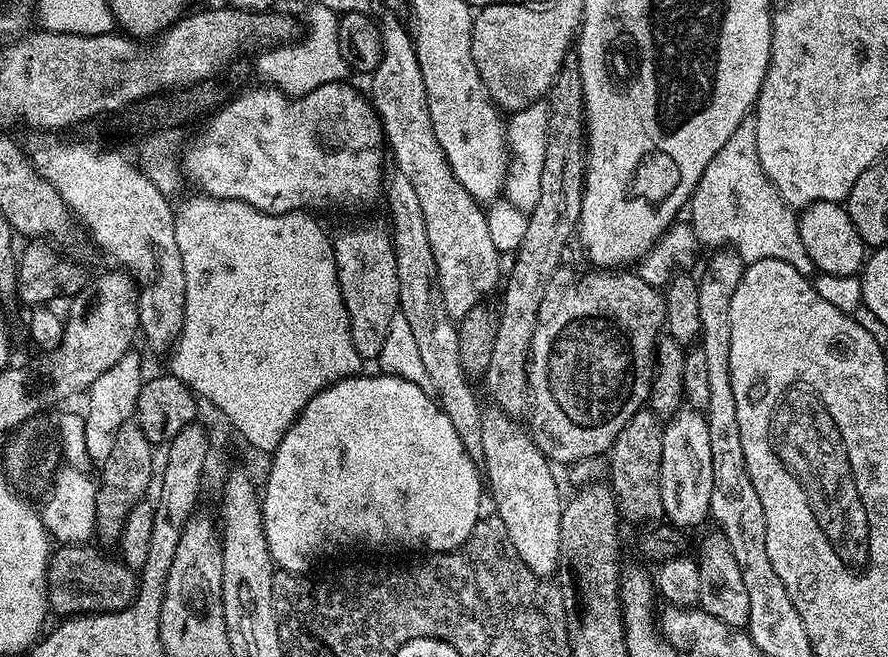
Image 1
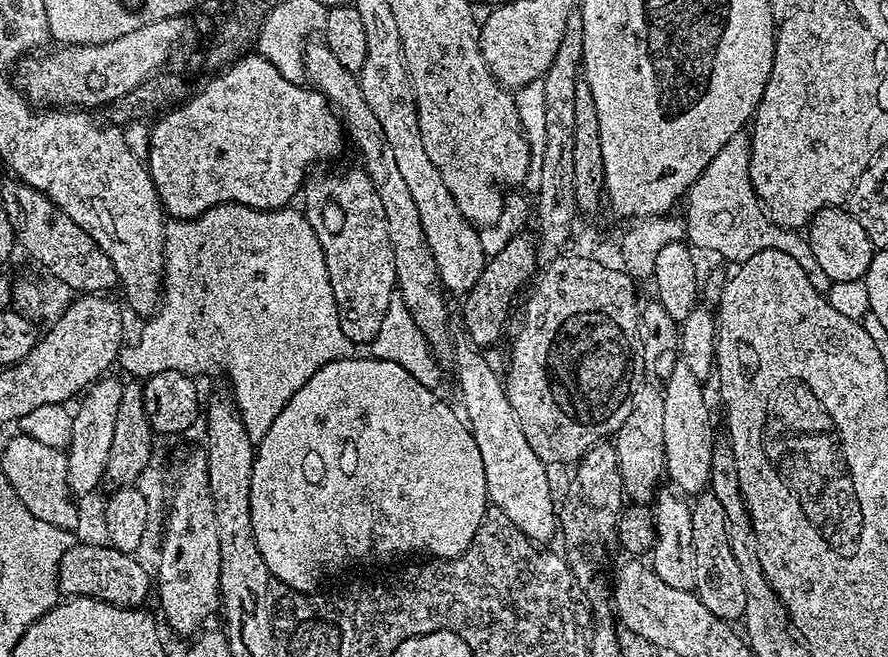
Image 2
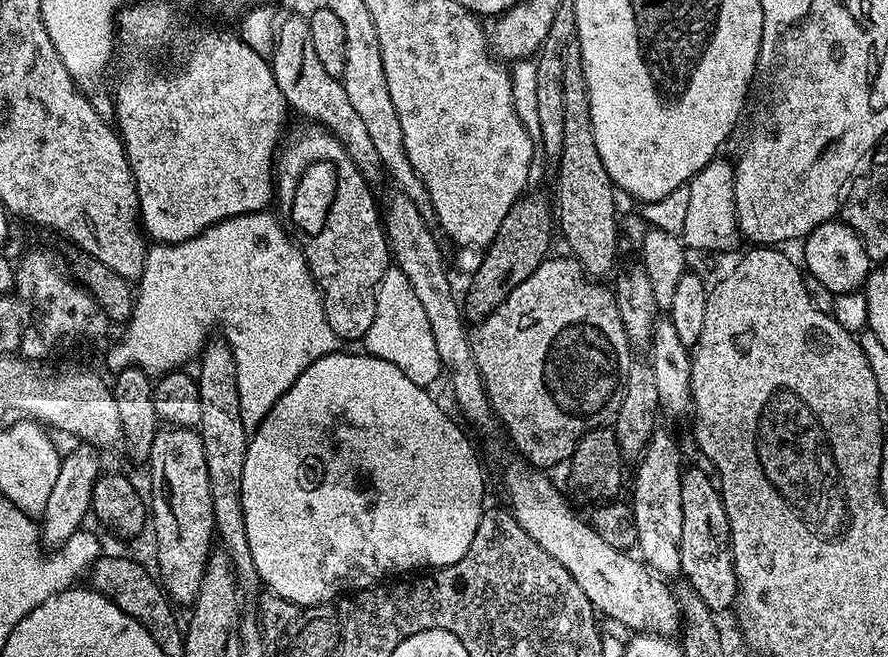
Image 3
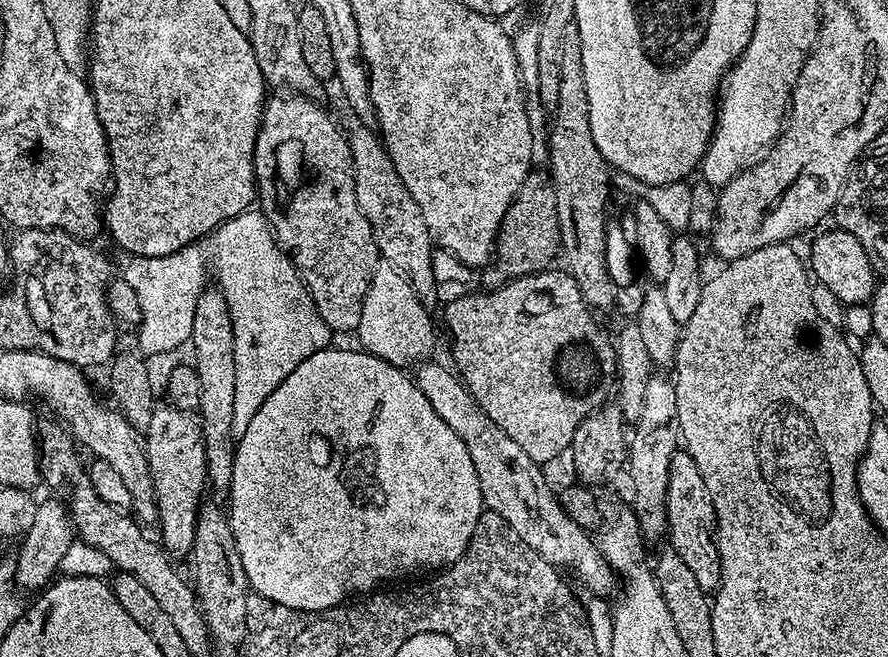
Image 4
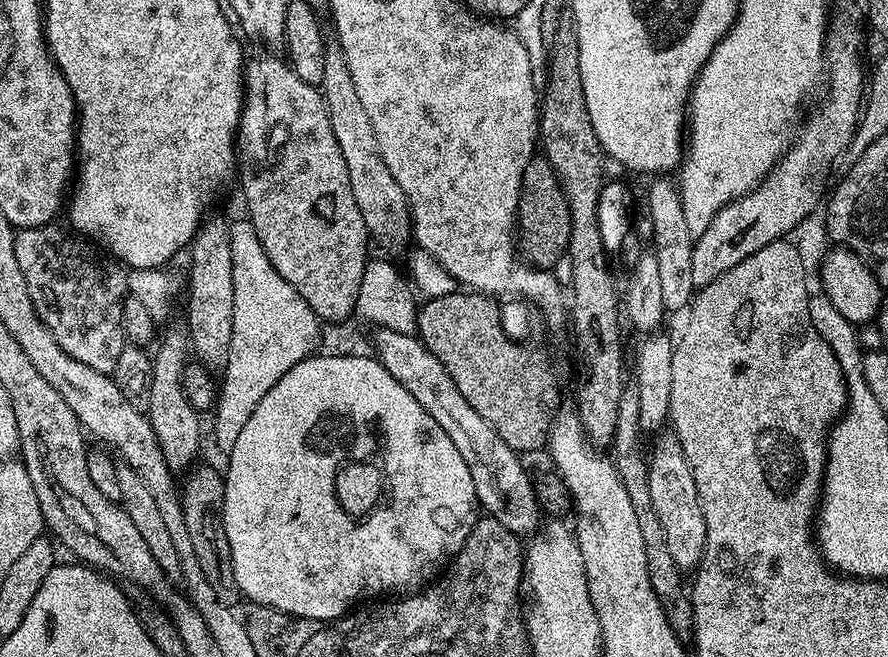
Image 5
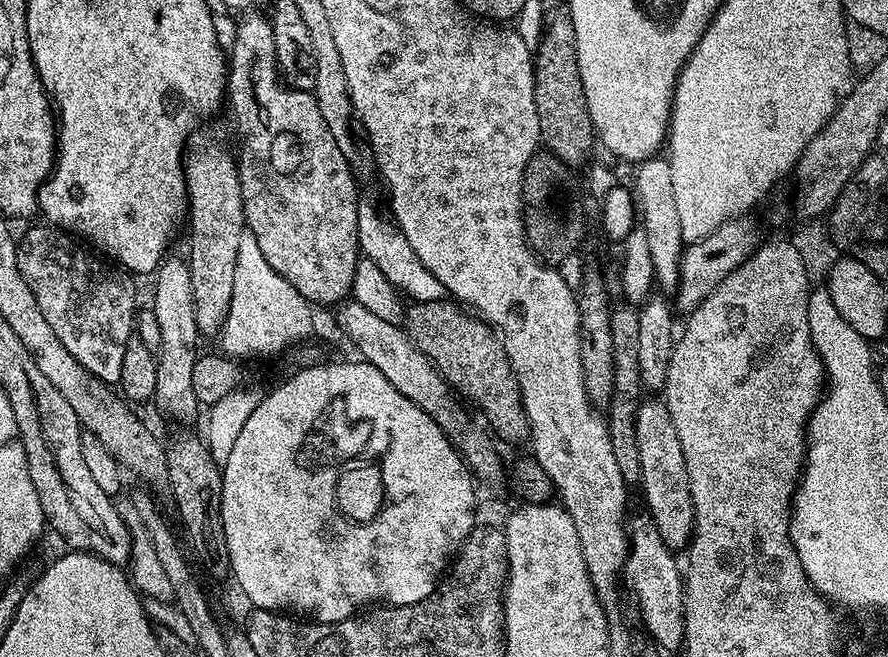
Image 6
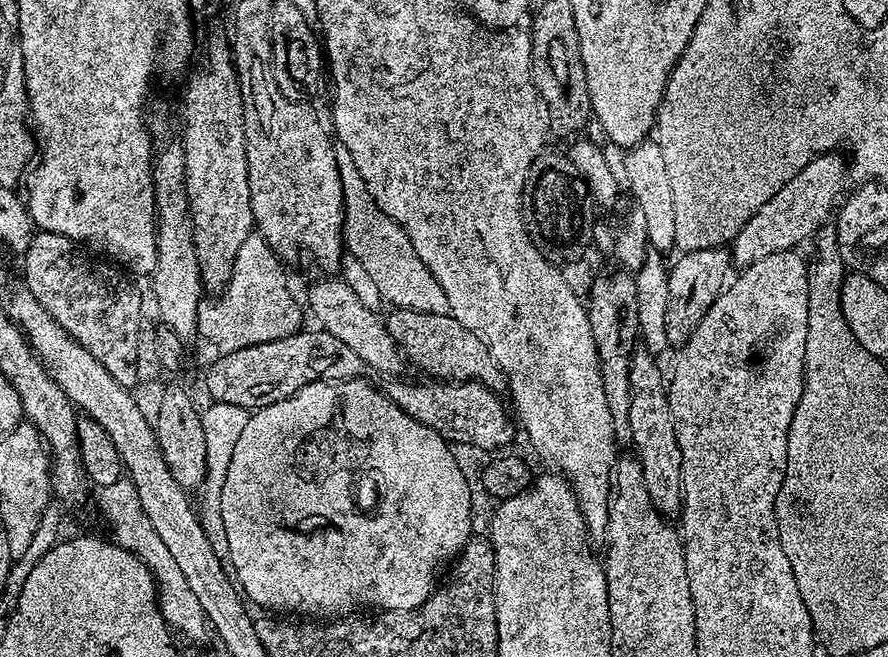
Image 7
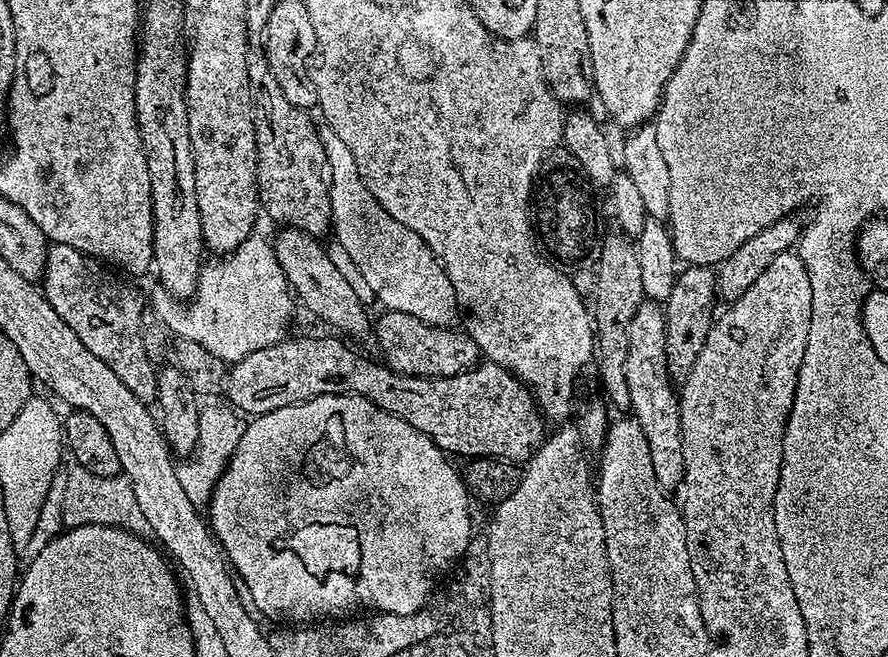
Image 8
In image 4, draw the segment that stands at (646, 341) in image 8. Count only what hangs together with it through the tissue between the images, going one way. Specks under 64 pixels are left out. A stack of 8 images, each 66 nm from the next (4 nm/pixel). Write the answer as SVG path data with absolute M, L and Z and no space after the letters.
M678 450L672 455L670 462L670 478L668 479L668 530L670 547L686 562L698 586L712 590L720 583L720 555L716 553L716 537L714 529L718 521L716 511L710 498L710 490L706 490L706 482L702 482L702 474L698 474L698 462L694 462L691 451Z

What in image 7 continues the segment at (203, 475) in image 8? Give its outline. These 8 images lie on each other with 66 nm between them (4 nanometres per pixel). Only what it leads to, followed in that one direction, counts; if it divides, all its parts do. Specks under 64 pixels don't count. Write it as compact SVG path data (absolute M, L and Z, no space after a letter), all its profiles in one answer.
M215 402L203 409L200 421L202 434L206 434L206 474L201 482L196 508L200 517L202 530L206 530L206 538L210 538L210 546L214 546L214 554L222 561L230 561L230 542L226 538L226 522L222 522L222 486L226 486L226 474L230 470L230 462L234 462L234 449L238 446L238 438L242 438L242 430L246 430L249 409L242 406L230 406Z

